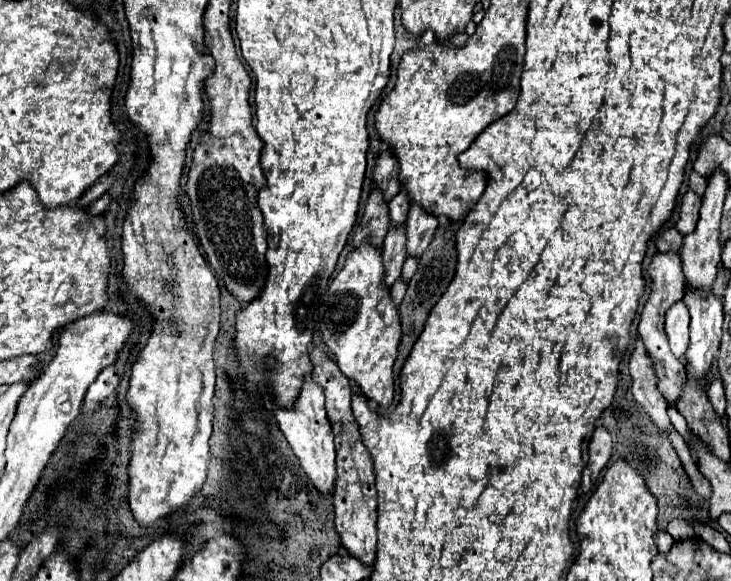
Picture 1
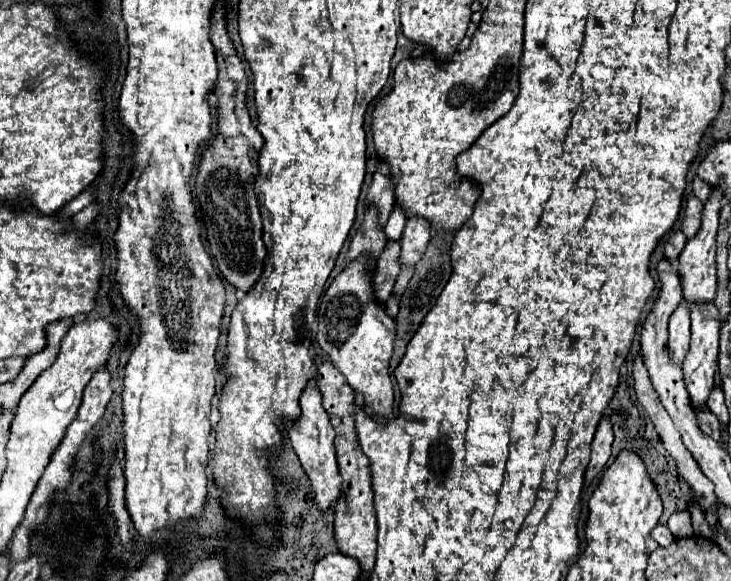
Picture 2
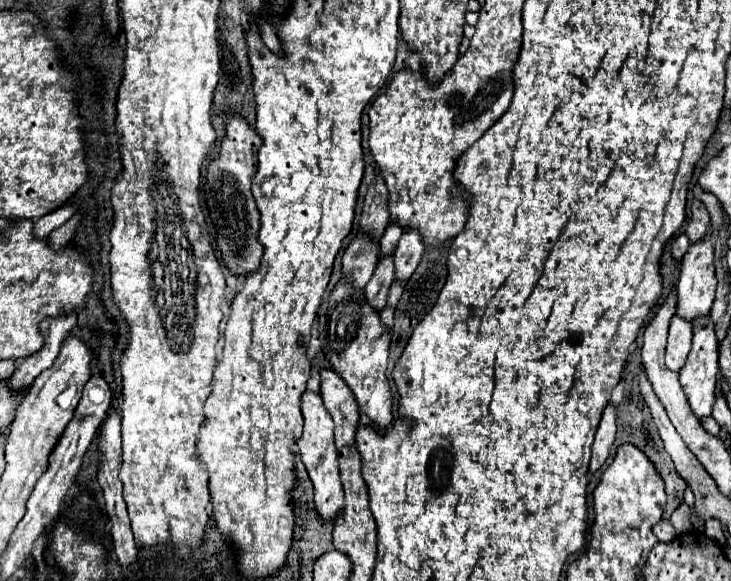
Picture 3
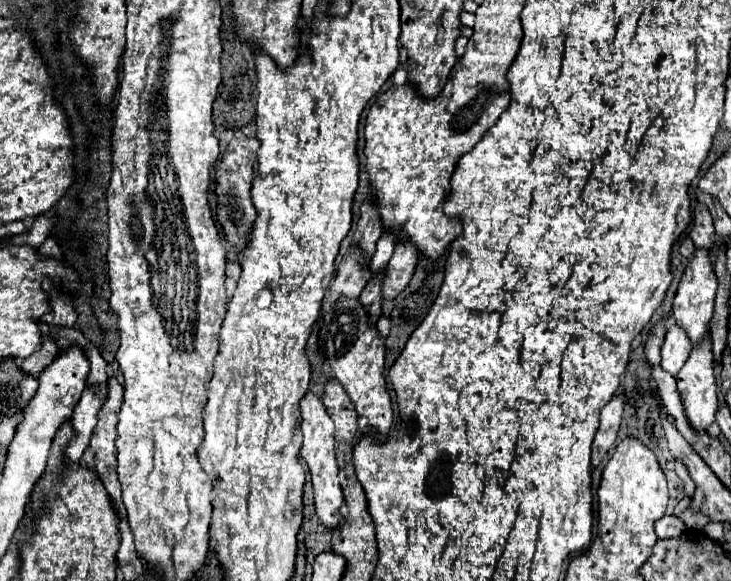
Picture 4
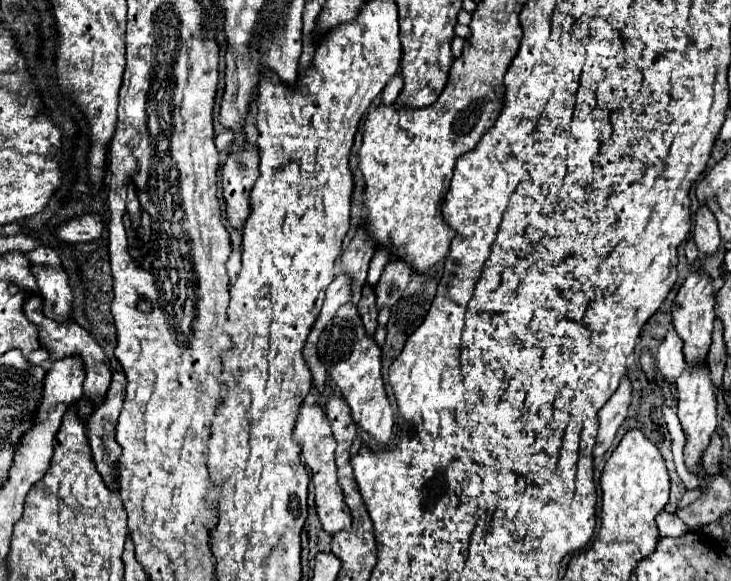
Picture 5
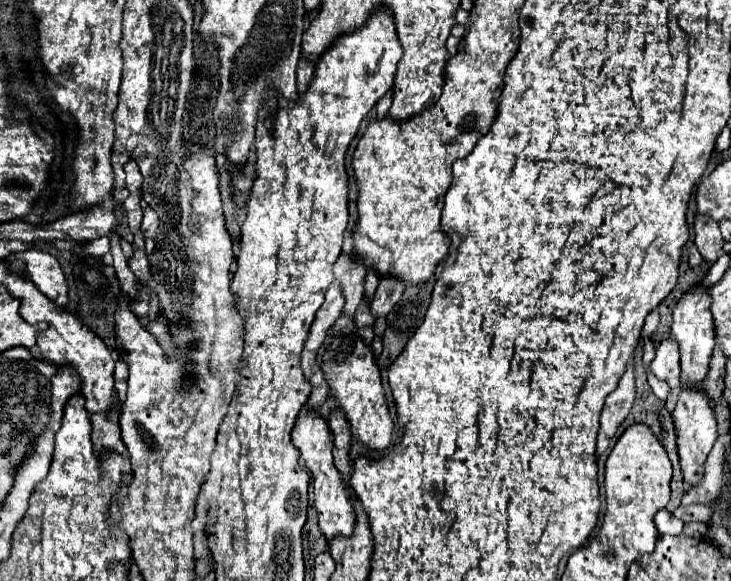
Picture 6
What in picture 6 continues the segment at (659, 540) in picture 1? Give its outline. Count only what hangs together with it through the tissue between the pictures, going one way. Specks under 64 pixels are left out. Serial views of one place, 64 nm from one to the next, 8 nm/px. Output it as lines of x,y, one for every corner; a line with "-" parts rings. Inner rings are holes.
660,510
656,516
654,516
654,522
656,522
656,528
660,534
680,534
682,528
684,528
684,522
674,518
668,510

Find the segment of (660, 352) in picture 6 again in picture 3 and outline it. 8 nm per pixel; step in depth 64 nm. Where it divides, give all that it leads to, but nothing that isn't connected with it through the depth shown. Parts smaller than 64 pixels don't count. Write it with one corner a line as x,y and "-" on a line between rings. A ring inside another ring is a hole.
674,316
670,322
668,332
668,346
666,346
666,368
672,372
680,372
692,348
692,328
686,320

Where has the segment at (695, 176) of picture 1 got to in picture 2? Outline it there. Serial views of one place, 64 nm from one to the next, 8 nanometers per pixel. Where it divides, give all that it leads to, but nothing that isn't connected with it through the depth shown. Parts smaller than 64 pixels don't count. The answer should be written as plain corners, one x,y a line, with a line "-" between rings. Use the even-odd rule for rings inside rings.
696,176
694,178
694,196
698,196
702,202
706,202
710,198
710,192
712,192
712,188

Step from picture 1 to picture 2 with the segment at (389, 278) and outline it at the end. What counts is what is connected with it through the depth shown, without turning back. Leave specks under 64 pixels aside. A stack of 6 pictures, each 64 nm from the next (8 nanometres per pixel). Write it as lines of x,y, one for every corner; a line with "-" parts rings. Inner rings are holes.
388,242
384,252
380,254
378,262
376,262
376,272
372,276
374,284
372,284
372,292
374,292
374,298
384,304
390,294
392,294
392,286
394,286
394,280
396,276
400,274
400,268
398,268
398,242

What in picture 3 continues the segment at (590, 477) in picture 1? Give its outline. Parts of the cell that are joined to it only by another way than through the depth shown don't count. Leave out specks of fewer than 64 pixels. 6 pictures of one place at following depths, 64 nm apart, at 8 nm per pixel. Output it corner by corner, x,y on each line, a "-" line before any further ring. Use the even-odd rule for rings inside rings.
606,406
594,444
592,444
592,460
590,460
590,472
596,472
608,458
610,448
614,444
614,436
616,436
616,412
618,406

